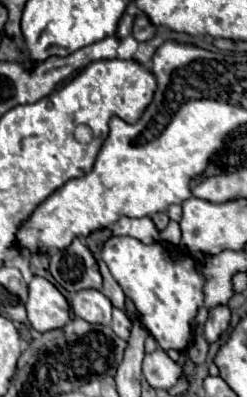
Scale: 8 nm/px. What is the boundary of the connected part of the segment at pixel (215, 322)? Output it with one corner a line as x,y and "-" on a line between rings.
219,304
209,311
208,321
206,321
206,327
204,327
204,337
208,339
208,343
214,343
222,331
228,329
228,323
230,323
231,311
227,305

